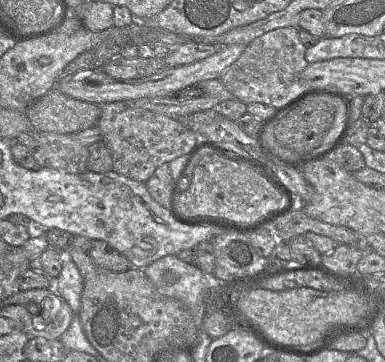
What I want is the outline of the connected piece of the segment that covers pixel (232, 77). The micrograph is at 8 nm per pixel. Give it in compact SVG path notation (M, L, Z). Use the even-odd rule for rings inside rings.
M296 26L282 27L255 38L218 79L235 99L245 104L263 103L276 108L298 98L308 89L305 81L300 79L300 73L309 64L298 31Z

